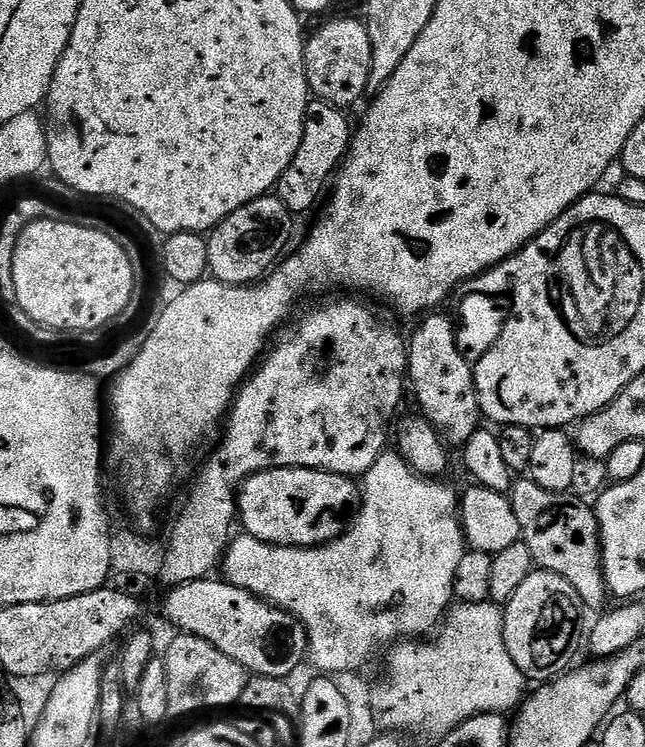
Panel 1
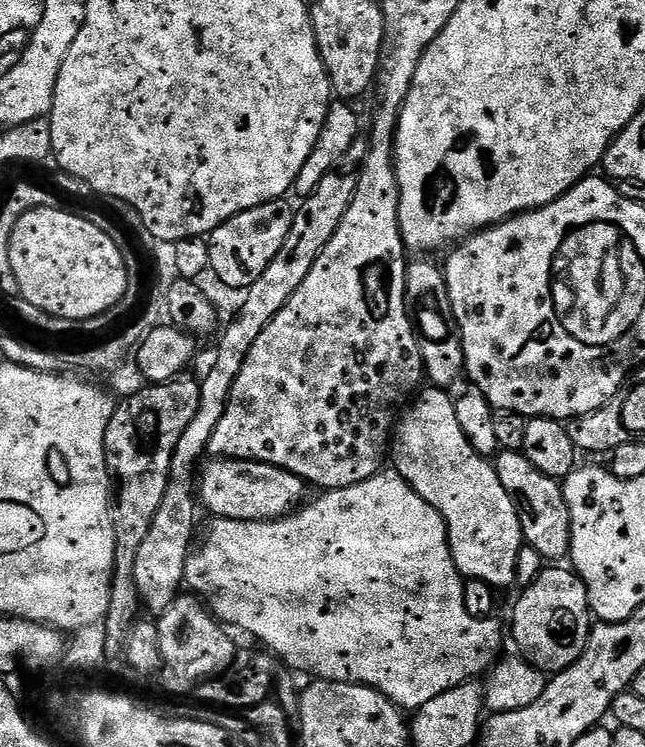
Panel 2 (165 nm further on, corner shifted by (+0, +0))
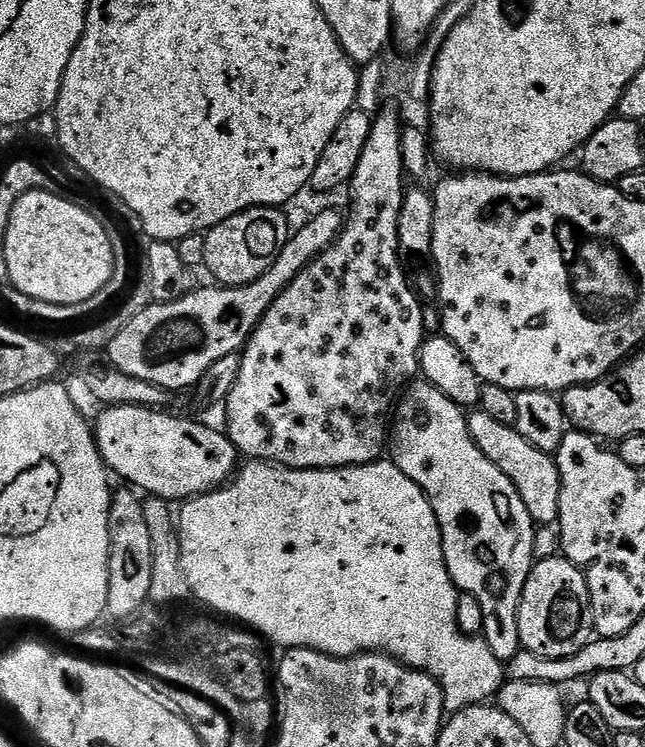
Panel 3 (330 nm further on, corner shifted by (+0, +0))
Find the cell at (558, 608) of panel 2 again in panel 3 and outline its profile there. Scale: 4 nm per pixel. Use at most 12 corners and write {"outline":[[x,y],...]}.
{"outline":[[536,560],[522,590],[523,651],[573,656],[594,638],[583,571]]}

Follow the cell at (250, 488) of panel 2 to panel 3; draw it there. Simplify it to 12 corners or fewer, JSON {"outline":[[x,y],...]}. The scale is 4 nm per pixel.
{"outline":[[105,407],[96,449],[125,485],[169,502],[225,487],[227,431]]}

